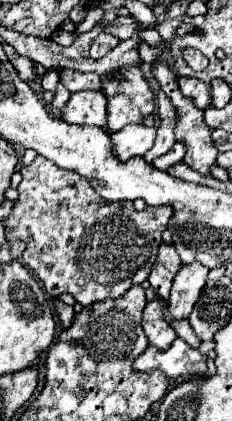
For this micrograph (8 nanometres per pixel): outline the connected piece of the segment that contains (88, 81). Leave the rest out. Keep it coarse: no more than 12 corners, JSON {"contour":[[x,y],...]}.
{"contour":[[61,71],[61,81],[75,93],[101,89],[97,73]]}

